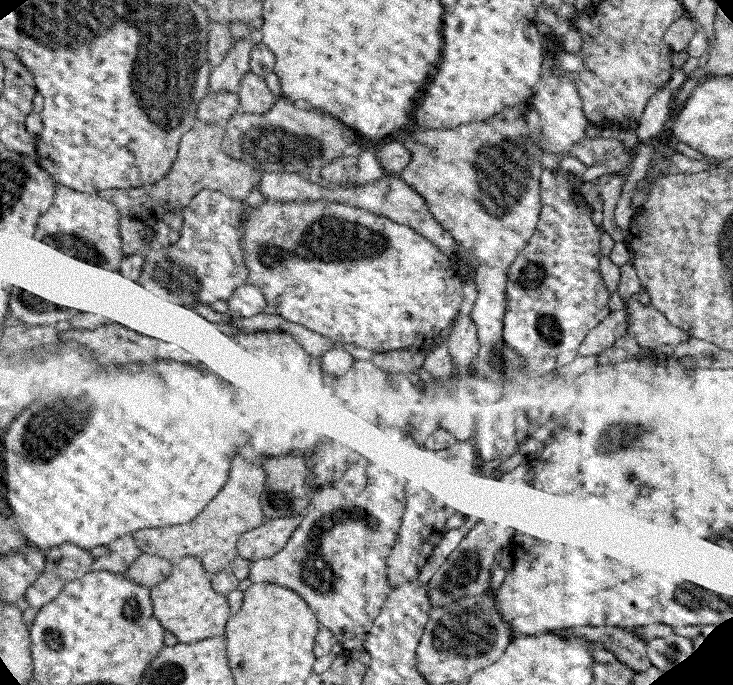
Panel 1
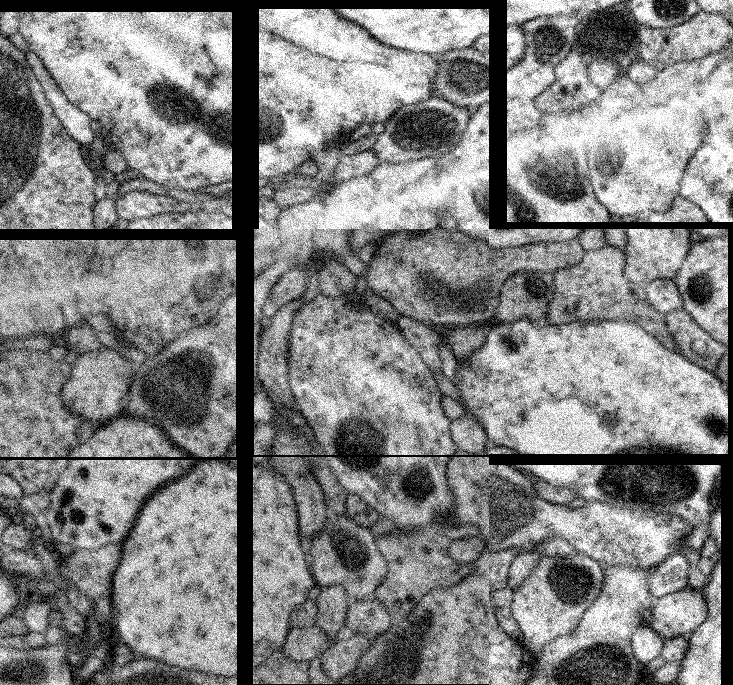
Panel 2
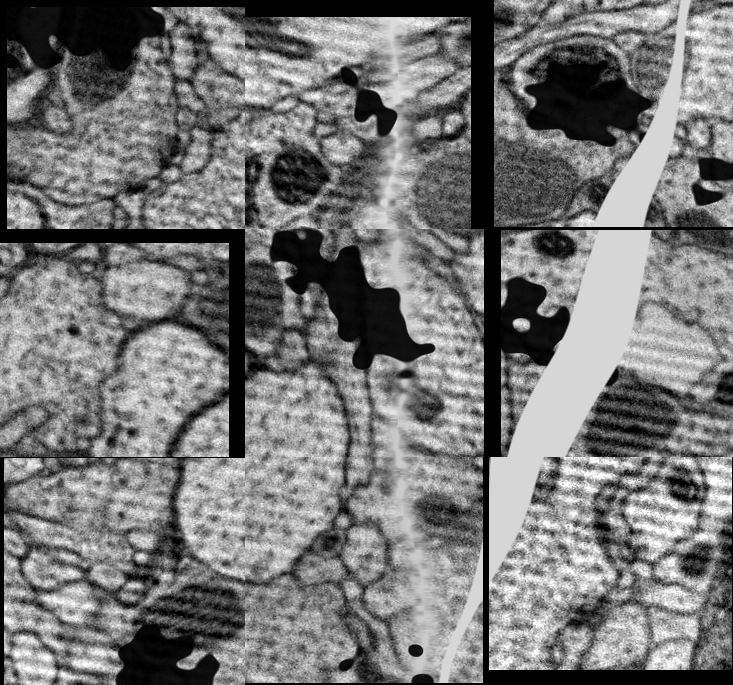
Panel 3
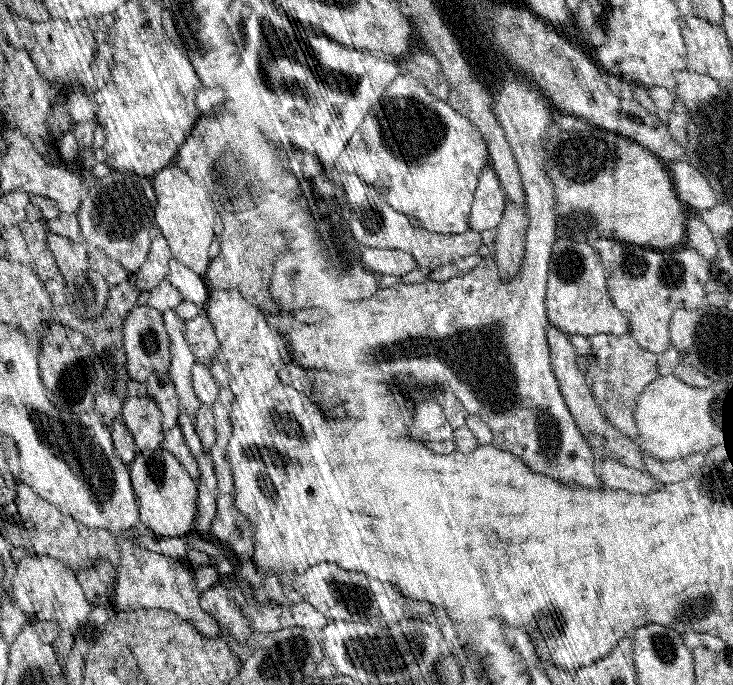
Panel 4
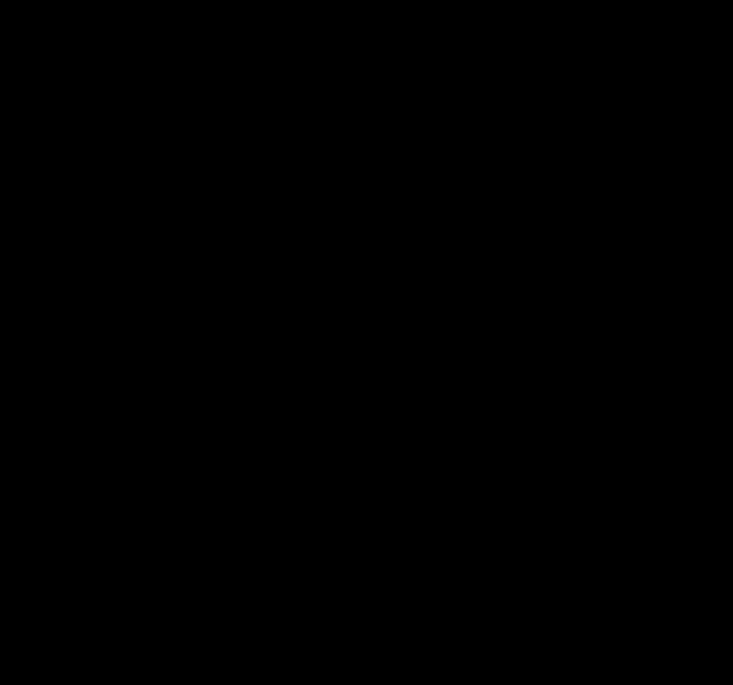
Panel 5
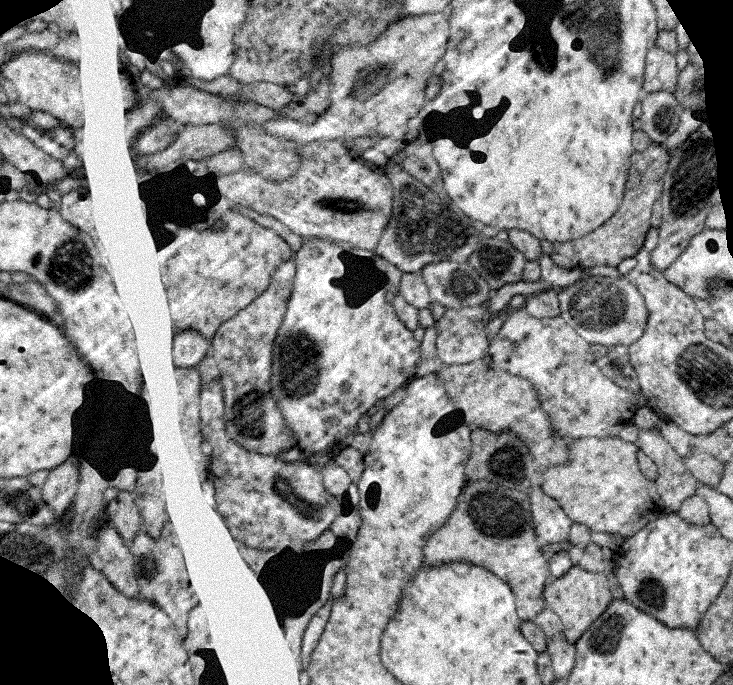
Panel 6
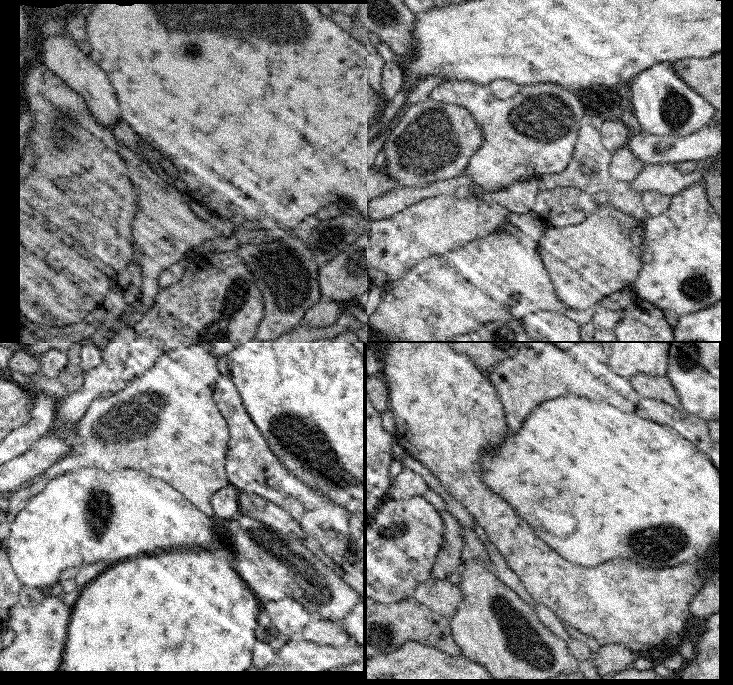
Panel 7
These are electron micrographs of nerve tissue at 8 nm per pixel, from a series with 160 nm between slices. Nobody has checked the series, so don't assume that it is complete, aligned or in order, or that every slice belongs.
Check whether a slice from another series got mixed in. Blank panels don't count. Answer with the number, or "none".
4

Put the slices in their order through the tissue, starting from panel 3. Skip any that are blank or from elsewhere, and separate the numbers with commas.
3, 2, 1, 7, 6

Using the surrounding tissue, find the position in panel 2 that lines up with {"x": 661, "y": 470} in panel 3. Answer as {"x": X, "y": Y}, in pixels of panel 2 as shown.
{"x": 554, "y": 579}

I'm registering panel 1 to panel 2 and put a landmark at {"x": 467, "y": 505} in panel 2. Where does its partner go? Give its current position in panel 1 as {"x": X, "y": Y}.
{"x": 199, "y": 237}

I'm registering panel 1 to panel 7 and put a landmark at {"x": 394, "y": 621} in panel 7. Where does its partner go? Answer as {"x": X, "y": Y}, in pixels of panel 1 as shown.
{"x": 178, "y": 187}

